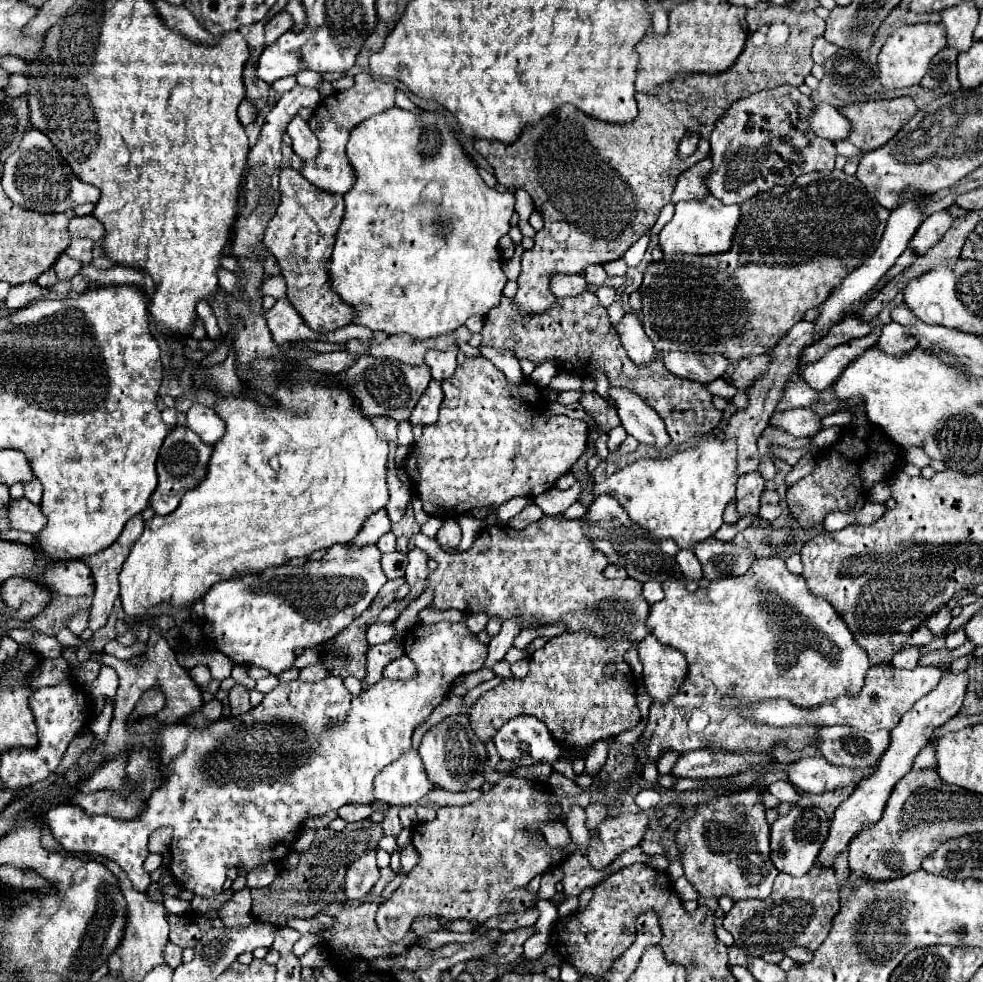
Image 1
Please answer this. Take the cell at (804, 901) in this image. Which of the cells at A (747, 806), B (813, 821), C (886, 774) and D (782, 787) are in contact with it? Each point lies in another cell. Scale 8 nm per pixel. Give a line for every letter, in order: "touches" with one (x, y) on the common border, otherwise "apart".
A: touches (760, 898)
B: touches (797, 876)
C: touches (823, 867)
D: apart

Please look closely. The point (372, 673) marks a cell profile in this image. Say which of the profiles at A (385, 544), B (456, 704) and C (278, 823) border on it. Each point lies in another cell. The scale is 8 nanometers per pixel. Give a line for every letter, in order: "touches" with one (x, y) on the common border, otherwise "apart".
A: apart
B: apart
C: touches (373, 684)

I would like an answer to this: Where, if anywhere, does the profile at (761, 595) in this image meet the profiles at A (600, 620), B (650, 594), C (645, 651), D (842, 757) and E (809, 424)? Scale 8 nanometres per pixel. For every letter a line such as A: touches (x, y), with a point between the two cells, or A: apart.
A: touches (647, 622)
B: touches (663, 593)
C: touches (685, 659)
D: touches (818, 737)
E: apart

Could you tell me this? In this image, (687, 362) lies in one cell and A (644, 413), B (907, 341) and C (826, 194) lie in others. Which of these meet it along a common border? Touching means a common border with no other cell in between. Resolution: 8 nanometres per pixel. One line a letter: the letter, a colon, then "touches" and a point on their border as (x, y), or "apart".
A: apart
B: apart
C: touches (700, 352)

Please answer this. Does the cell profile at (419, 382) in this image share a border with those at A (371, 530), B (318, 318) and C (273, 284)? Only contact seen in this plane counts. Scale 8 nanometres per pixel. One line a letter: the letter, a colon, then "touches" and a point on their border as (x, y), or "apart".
A: apart
B: apart
C: apart

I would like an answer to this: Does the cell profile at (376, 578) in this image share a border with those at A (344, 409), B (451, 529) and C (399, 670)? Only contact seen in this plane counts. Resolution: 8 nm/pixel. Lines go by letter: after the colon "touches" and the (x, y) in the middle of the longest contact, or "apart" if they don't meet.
A: touches (239, 576)
B: apart
C: apart

